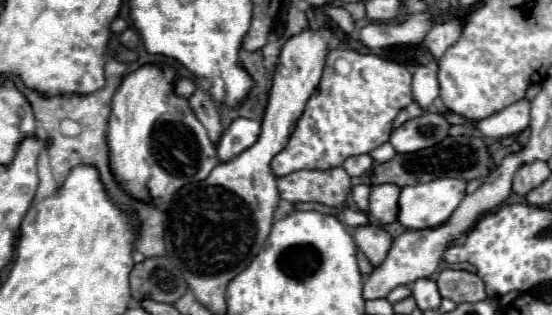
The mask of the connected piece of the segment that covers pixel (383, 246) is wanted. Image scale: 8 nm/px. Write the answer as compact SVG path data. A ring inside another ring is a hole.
M378 225L356 227L354 239L356 239L358 251L368 259L372 267L378 267L386 259L390 245L392 245L392 237L388 235L388 231L384 231Z

